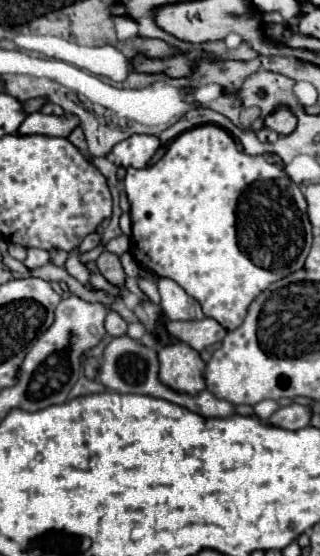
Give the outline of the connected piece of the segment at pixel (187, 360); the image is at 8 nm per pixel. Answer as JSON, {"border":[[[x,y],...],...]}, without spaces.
{"border":[[[183,342],[169,344],[159,352],[159,380],[175,392],[189,392],[195,396],[205,390],[203,370],[205,364],[199,352]]]}

